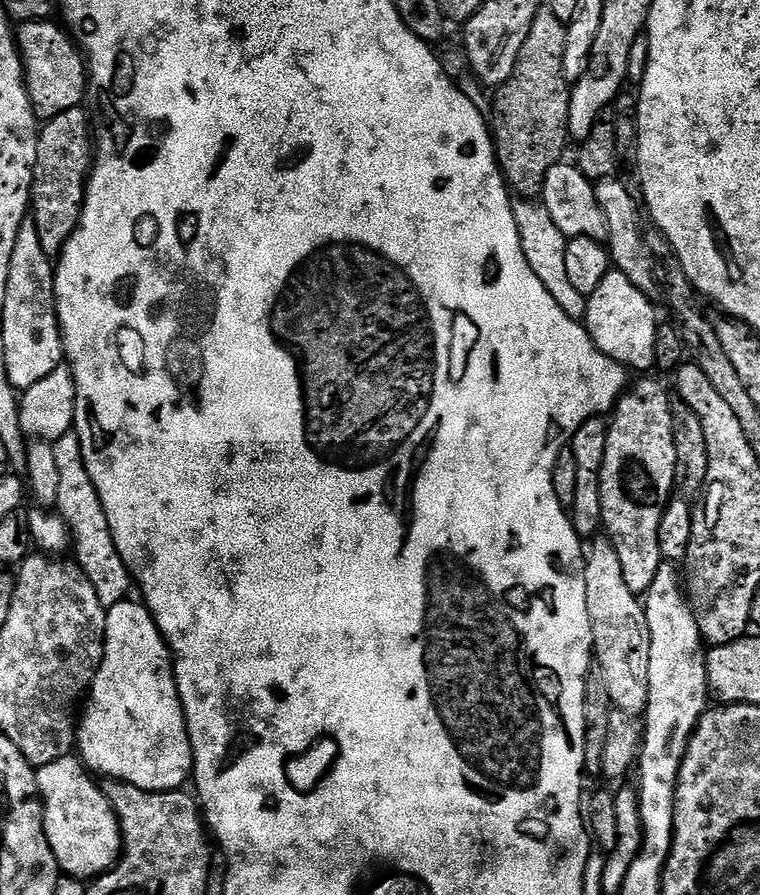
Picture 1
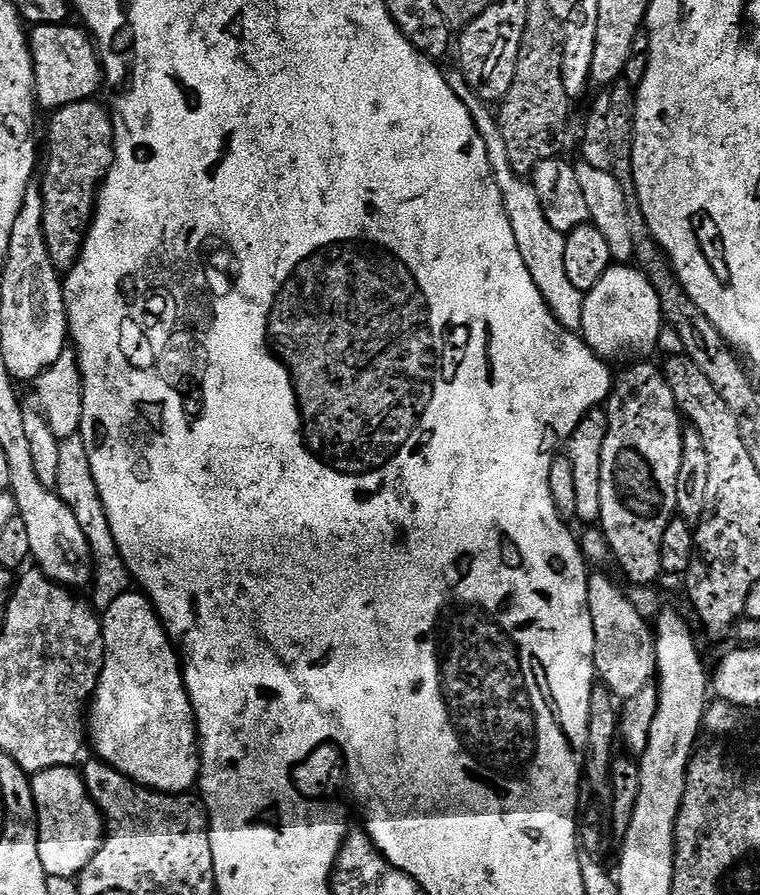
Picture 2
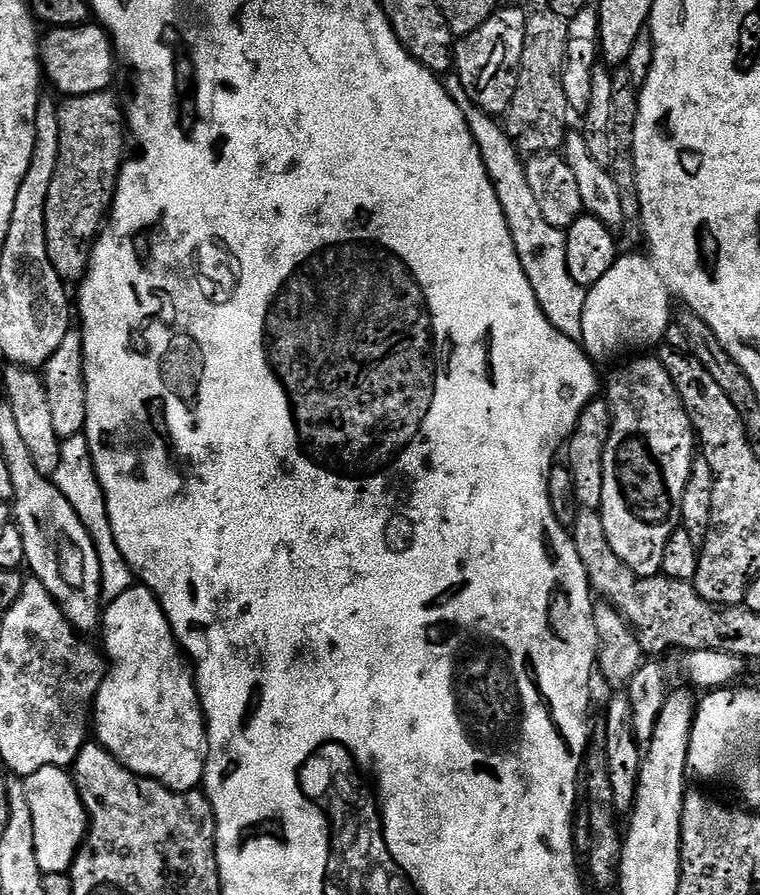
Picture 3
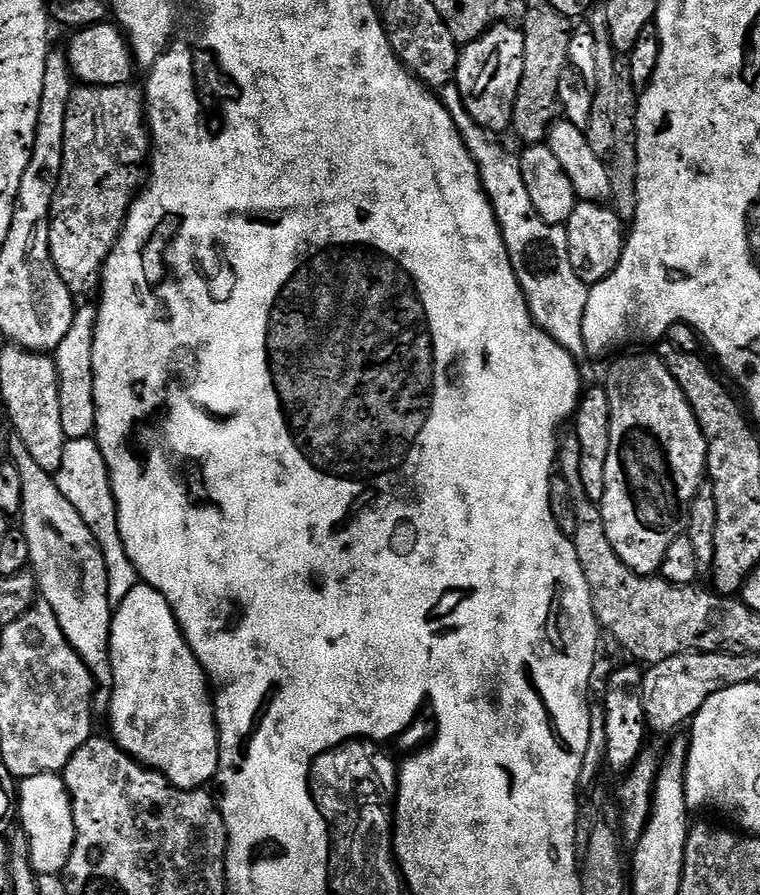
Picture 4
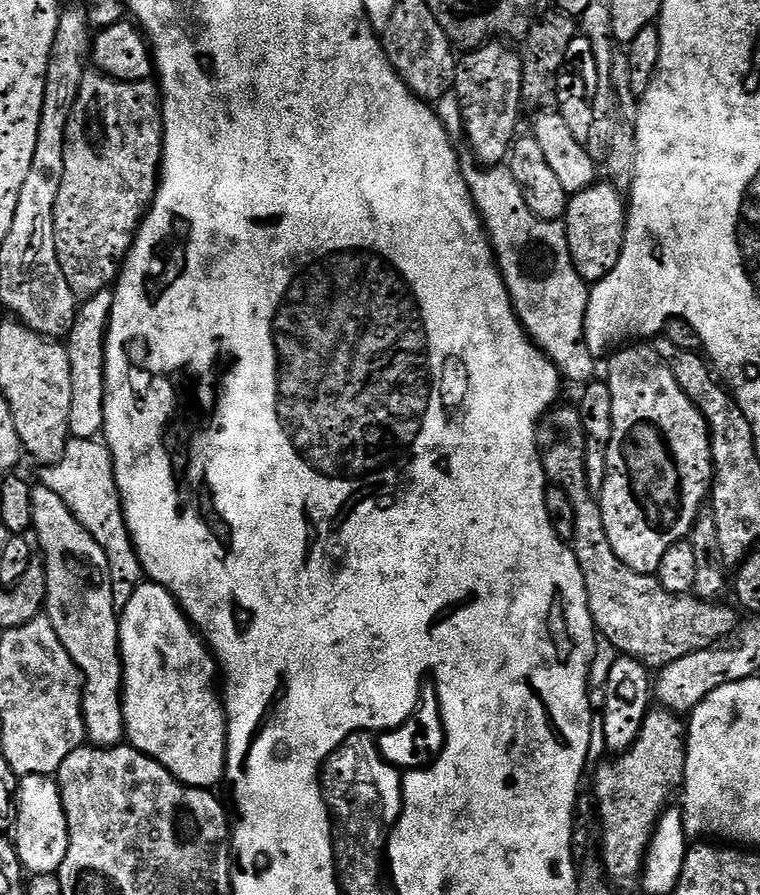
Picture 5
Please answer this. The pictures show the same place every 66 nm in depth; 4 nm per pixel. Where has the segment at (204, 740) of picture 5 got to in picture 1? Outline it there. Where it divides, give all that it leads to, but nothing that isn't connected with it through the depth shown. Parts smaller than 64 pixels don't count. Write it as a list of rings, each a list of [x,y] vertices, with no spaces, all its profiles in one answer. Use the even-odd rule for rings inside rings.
[[[132,598],[107,609],[104,657],[87,697],[88,709],[78,724],[78,756],[97,777],[121,780],[151,792],[183,789],[192,776],[192,743],[184,707],[176,685],[176,669],[168,643],[158,630],[151,612]]]

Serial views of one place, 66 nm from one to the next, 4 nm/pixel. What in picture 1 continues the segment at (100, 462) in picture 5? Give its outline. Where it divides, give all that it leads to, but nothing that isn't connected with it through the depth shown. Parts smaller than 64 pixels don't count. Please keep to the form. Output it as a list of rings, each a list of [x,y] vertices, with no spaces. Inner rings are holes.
[[[75,430],[62,434],[52,444],[54,458],[58,458],[58,502],[55,511],[68,524],[72,532],[71,547],[76,548],[75,563],[86,574],[90,586],[94,586],[94,594],[98,594],[98,602],[107,610],[122,602],[133,591],[134,581],[128,572],[126,562],[122,562],[122,554],[118,554],[118,546],[114,546],[114,534],[110,534],[110,522],[106,522],[106,510],[102,506],[102,498],[98,498],[98,490],[90,478],[90,470],[86,470],[86,462],[82,458],[82,442]]]

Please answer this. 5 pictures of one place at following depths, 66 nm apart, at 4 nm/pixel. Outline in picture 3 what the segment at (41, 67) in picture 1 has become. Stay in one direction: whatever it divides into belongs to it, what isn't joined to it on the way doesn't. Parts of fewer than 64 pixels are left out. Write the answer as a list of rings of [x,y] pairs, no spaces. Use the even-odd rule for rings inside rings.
[[[89,22],[79,24],[76,28],[52,28],[43,37],[40,46],[40,63],[42,65],[42,76],[61,92],[61,97],[85,96],[86,94],[98,94],[109,91],[113,86],[112,79],[116,76],[118,69],[118,57],[116,49],[112,46],[112,37],[100,27],[99,23]]]

